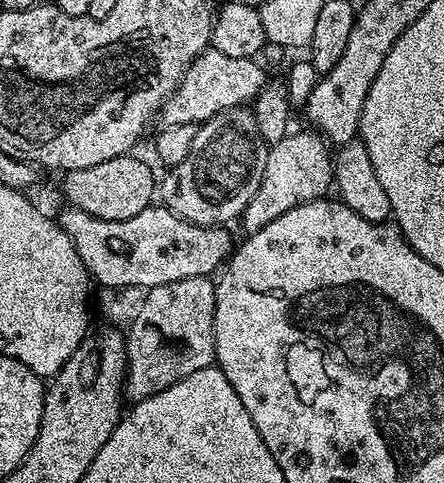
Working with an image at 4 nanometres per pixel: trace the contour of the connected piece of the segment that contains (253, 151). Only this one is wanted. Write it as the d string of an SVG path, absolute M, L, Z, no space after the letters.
M236 105L233 109L219 111L211 119L202 121L197 126L195 143L191 143L191 151L187 151L187 159L183 163L172 166L165 178L159 181L159 201L176 217L187 219L196 225L224 226L225 221L240 218L245 212L247 203L251 203L251 195L259 191L259 183L263 183L263 167L267 167L269 145L259 131L259 123L255 119L252 108Z

